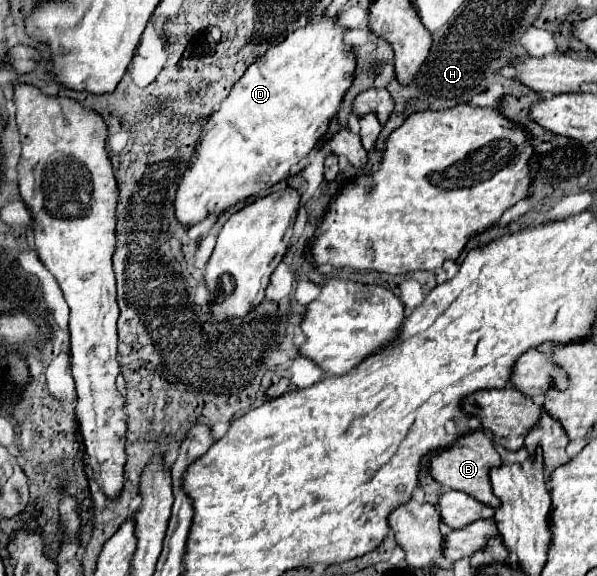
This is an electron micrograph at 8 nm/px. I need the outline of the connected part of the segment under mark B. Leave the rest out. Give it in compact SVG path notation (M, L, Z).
M484 430L464 434L452 446L448 446L442 452L438 452L430 460L430 472L442 486L466 492L472 498L476 498L478 502L484 502L484 504L488 504L492 508L498 508L498 500L496 500L496 496L492 492L492 486L490 486L490 470L494 466L502 466L502 458L494 448L492 438L486 436Z

